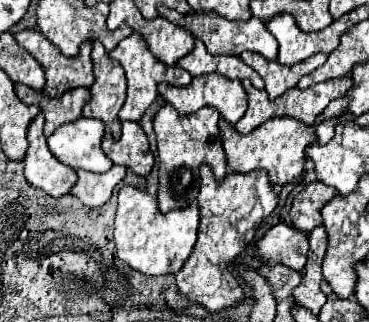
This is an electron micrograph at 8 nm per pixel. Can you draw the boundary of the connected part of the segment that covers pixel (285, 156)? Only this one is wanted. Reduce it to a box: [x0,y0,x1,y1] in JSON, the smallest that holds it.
[219,117,315,187]

